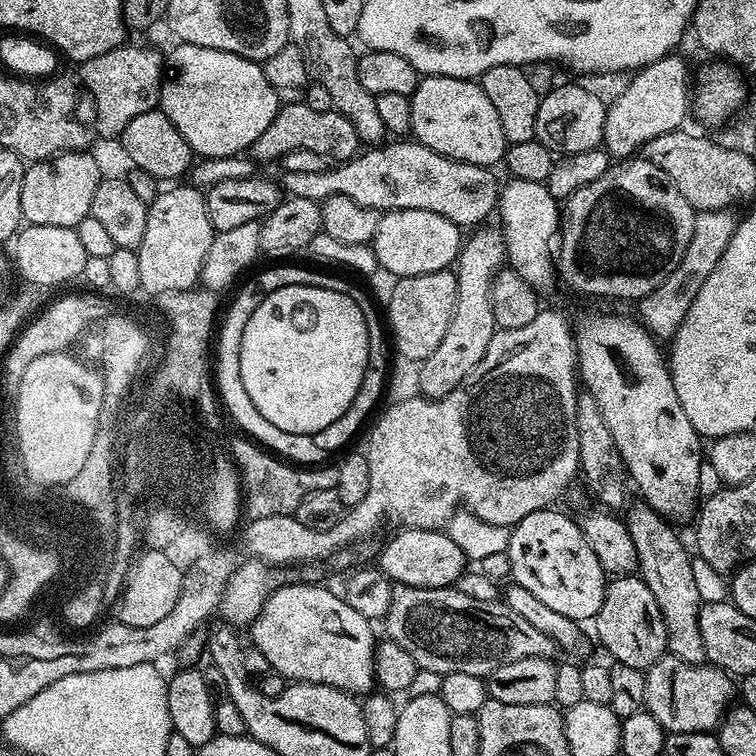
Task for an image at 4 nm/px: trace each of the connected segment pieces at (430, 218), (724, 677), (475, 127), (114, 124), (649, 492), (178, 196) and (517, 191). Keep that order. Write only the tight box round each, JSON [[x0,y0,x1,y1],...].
[[370,209,462,278],[644,654,733,733],[410,76,506,166],[79,46,166,141],[575,316,702,522],[138,186,214,294],[498,178,562,290]]

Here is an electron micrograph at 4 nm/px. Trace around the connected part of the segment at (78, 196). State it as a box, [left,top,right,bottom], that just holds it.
[20,150,102,229]

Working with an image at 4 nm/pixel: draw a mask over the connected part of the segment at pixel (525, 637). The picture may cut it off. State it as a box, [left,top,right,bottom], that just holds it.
[382,584,557,678]

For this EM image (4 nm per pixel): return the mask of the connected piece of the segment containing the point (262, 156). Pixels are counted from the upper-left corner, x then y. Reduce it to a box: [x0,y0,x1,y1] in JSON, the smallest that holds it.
[250,102,362,165]

